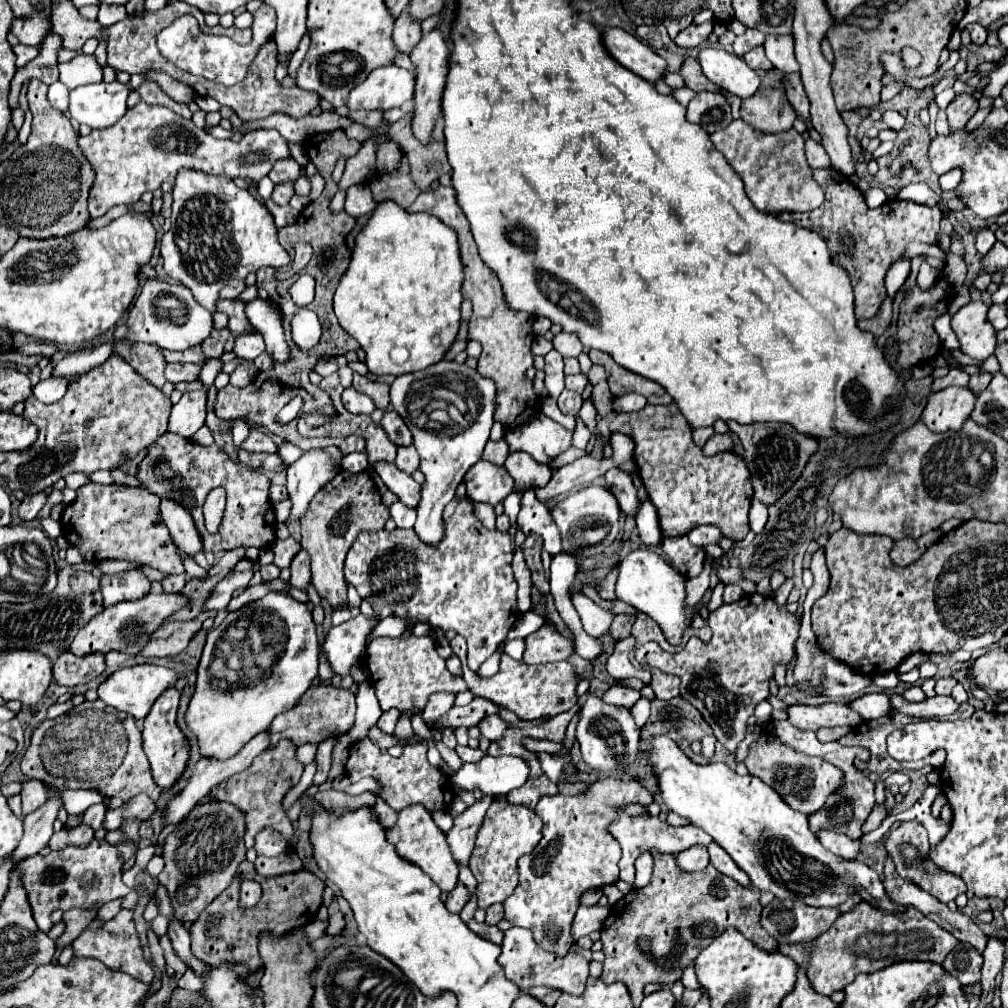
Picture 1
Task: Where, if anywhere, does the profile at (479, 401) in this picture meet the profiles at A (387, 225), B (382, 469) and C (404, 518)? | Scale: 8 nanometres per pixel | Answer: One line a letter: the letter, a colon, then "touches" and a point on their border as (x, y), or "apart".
A: touches (418, 370)
B: touches (420, 495)
C: touches (415, 518)

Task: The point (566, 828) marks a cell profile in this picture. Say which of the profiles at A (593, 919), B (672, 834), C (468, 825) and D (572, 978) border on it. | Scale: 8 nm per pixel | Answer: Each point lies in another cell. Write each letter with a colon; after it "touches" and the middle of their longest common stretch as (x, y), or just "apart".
A: touches (571, 924)
B: touches (618, 842)
C: apart
D: touches (541, 946)

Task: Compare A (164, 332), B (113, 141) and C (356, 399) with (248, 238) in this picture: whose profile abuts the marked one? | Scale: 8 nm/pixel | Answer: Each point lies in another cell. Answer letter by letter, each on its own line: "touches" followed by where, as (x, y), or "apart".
A: touches (191, 293)
B: touches (202, 172)
C: apart

